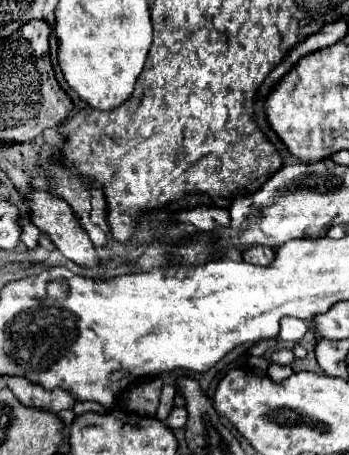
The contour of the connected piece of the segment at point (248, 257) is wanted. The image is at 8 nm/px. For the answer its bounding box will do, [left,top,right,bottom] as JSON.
[244,246,274,266]

